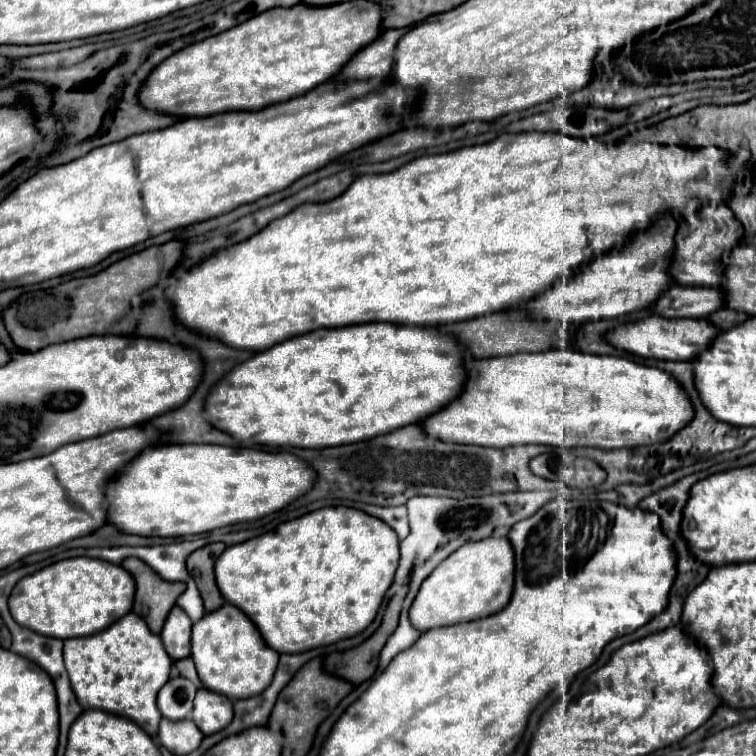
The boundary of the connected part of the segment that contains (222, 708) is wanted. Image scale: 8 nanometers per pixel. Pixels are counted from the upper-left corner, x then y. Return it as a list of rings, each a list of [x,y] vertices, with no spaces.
[[[199,689],[195,695],[193,721],[203,735],[213,735],[225,729],[233,719],[233,703],[229,697],[209,689]]]

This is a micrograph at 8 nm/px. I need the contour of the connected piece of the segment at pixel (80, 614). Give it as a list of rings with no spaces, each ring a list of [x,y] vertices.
[[[75,557],[23,577],[9,597],[9,609],[21,627],[47,637],[71,639],[99,633],[127,615],[133,607],[133,595],[133,577],[123,567],[101,559]]]

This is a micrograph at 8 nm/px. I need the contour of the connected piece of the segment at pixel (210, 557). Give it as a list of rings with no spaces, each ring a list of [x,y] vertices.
[[[209,543],[209,545],[197,549],[187,559],[187,569],[199,587],[199,593],[205,603],[205,611],[211,611],[215,607],[219,609],[223,605],[223,597],[221,597],[221,593],[215,585],[215,577],[213,577],[215,559],[223,553],[223,549],[225,549],[223,543]]]

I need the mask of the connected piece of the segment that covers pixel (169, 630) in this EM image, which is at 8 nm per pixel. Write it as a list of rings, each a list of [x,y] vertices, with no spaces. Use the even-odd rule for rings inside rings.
[[[175,605],[161,631],[161,639],[173,661],[179,661],[191,655],[191,625],[193,623],[187,617],[187,613]]]

